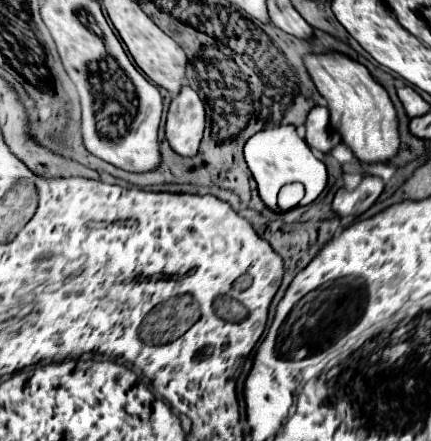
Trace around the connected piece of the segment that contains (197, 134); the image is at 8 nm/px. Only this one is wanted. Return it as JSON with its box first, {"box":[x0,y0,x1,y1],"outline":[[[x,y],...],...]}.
{"box":[165,85,205,157],"outline":[[[183,85],[181,91],[171,99],[165,121],[165,137],[175,153],[191,157],[197,153],[203,129],[205,129],[203,101],[191,87]]]}

